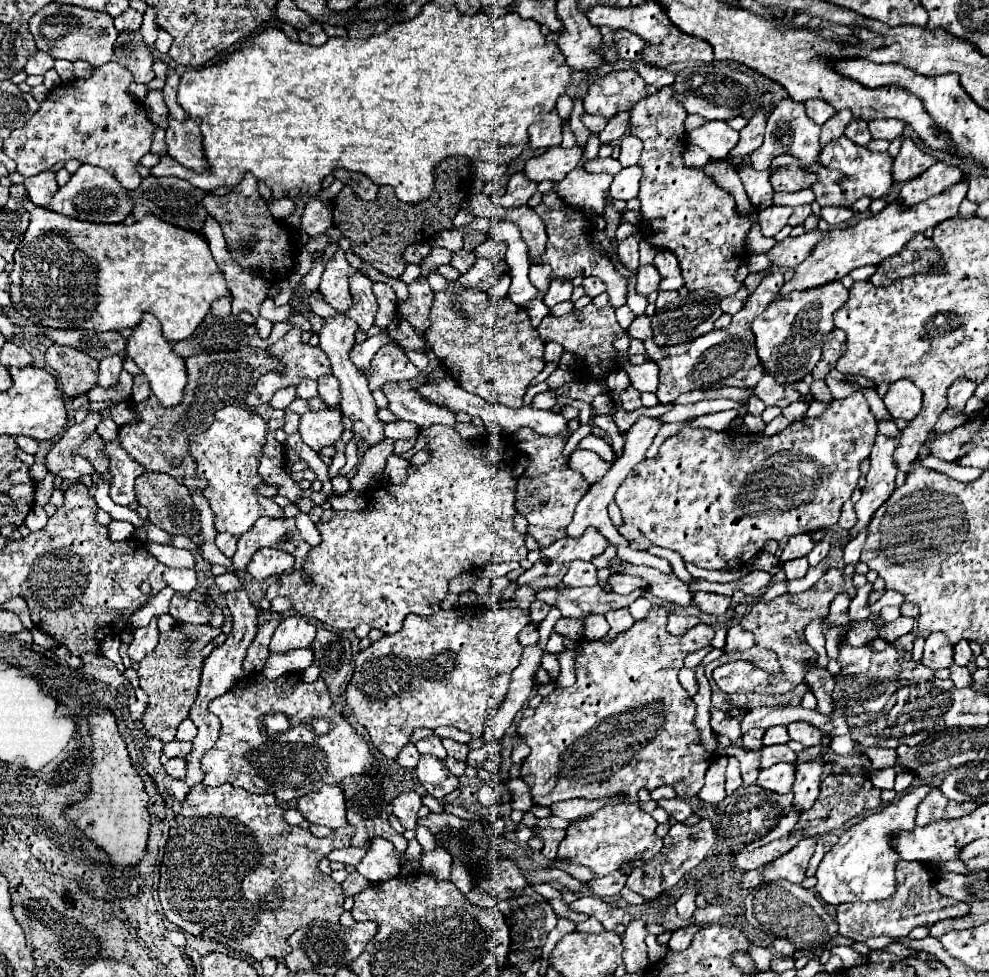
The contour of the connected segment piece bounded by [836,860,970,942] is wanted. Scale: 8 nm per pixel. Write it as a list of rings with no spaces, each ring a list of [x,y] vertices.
[[[904,862],[896,864],[896,880],[898,890],[882,902],[856,902],[856,904],[840,904],[838,906],[838,932],[854,942],[866,942],[872,936],[908,936],[908,932],[916,926],[932,926],[946,918],[962,918],[970,912],[970,904],[940,896],[932,882],[934,882],[934,870],[920,862]]]

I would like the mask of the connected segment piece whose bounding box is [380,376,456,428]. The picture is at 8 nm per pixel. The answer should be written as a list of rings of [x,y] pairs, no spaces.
[[[424,378],[414,380],[400,380],[400,382],[386,382],[380,390],[388,398],[388,408],[398,420],[410,420],[418,424],[420,428],[432,426],[432,424],[446,424],[454,426],[454,412],[448,408],[442,408],[430,400],[426,400],[418,388],[424,384]]]

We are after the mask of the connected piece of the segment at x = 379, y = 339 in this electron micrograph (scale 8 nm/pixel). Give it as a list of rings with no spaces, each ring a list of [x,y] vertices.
[[[387,331],[381,332],[379,335],[366,338],[364,342],[356,342],[350,350],[350,360],[356,364],[356,368],[360,368],[362,372],[366,372],[366,366],[370,364],[372,356],[385,344],[390,342]]]

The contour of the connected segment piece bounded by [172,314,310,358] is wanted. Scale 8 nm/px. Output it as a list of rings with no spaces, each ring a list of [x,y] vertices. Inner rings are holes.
[[[208,314],[208,316],[202,320],[202,324],[196,328],[194,336],[190,336],[190,338],[186,338],[186,340],[182,340],[182,342],[176,342],[172,348],[174,348],[174,352],[176,352],[178,356],[182,356],[182,358],[190,358],[190,356],[200,354],[200,352],[212,354],[212,352],[220,352],[220,350],[236,350],[236,348],[240,348],[240,346],[244,346],[244,344],[252,344],[252,346],[258,346],[258,348],[268,348],[270,344],[278,342],[294,325],[298,325],[302,332],[310,330],[310,322],[308,322],[304,316],[294,314],[294,318],[290,320],[290,323],[279,322],[274,324],[274,326],[272,326],[272,334],[270,334],[266,340],[262,340],[262,338],[258,336],[258,332],[256,332],[256,326],[244,324],[238,316],[232,316],[232,314],[230,314],[230,316],[218,318],[218,316]]]

